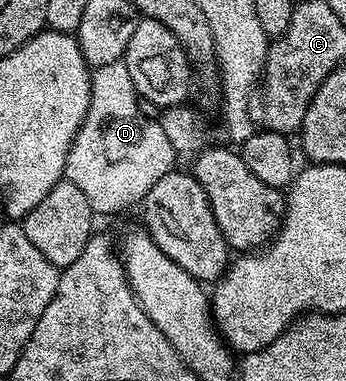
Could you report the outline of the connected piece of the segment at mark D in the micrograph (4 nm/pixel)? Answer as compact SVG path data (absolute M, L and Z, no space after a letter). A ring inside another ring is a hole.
M123 60L96 67L89 79L91 100L87 104L87 116L83 116L83 124L67 152L64 181L82 190L94 215L121 214L131 209L136 202L137 205L144 203L147 192L155 188L155 180L163 180L163 176L172 172L178 165L179 156L167 141L160 121L156 117L148 118L141 111L142 103L135 88L135 80L131 80L131 72L127 72L127 64Z

